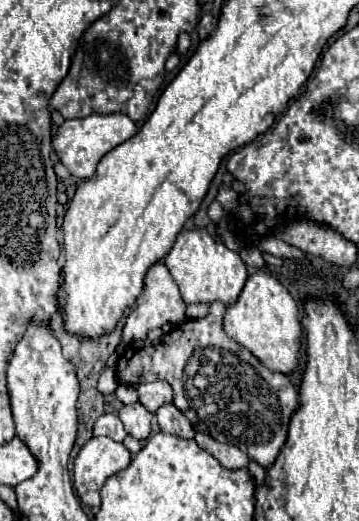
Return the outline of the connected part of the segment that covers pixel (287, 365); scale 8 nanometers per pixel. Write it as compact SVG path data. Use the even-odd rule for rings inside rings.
M255 270L249 274L239 298L225 312L223 328L229 338L249 348L249 352L253 352L253 356L257 356L269 370L287 374L297 366L301 336L299 308L287 288L273 274L265 270Z

